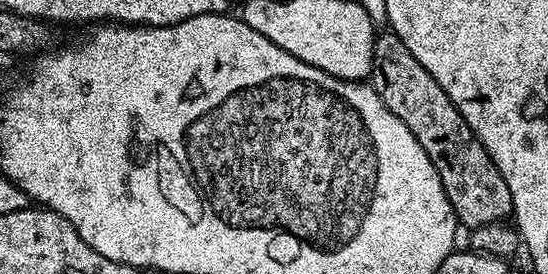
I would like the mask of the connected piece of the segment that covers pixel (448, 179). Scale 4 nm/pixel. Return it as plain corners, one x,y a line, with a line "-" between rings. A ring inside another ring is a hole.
381,32
376,35
371,85
389,111
411,128
411,136
419,140
431,164
435,164
435,172
439,172
447,200
462,227
504,223
512,215
513,201
507,180
503,180
499,168
495,168
491,156
475,132
471,132
459,108
455,108
447,92
435,84
435,76
431,76
431,72
427,72
411,52
407,52
407,44
403,44
397,34

